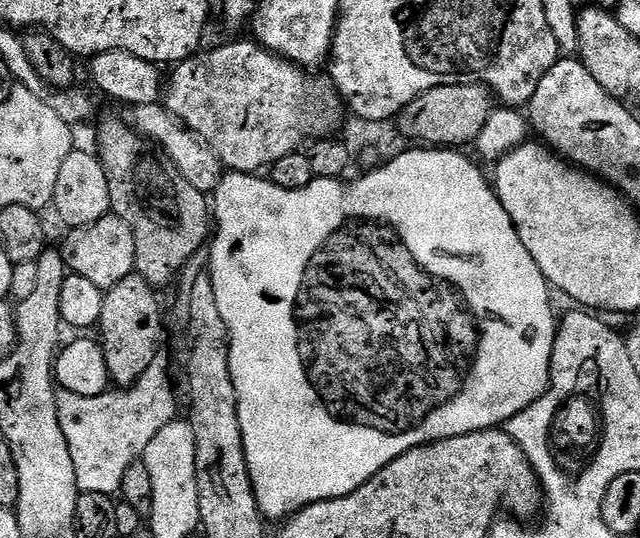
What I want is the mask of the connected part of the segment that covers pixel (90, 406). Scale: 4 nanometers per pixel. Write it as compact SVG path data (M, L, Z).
M164 353L154 357L150 369L128 388L109 389L98 397L81 397L57 390L56 404L63 436L74 457L80 492L111 496L119 492L126 469L143 456L158 430L179 414L167 354Z

